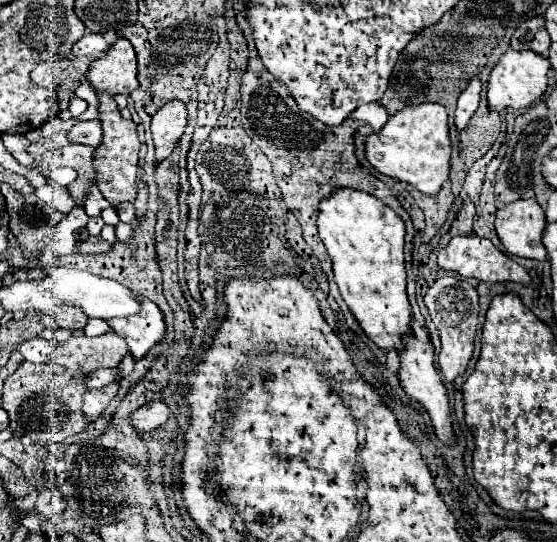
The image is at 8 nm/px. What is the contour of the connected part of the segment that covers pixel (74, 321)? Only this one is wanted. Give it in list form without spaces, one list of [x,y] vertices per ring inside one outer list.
[[[60,305],[54,321],[60,325],[60,327],[66,327],[66,329],[84,329],[86,323],[88,323],[88,315],[80,309],[80,307],[74,307],[74,305]]]

